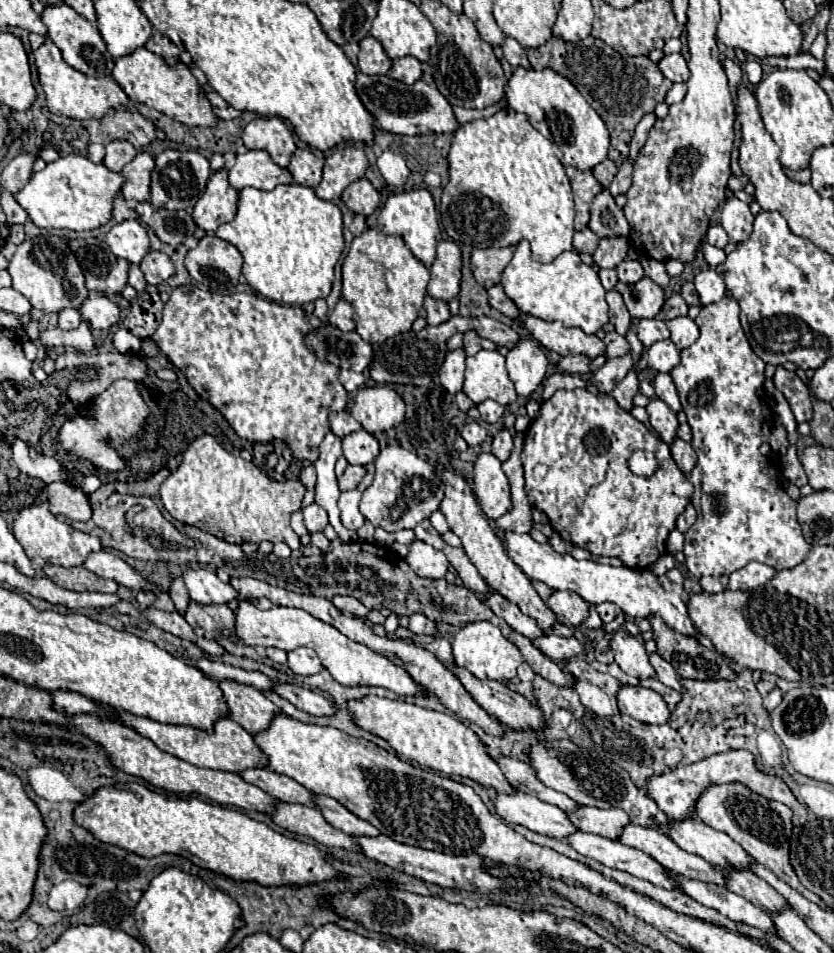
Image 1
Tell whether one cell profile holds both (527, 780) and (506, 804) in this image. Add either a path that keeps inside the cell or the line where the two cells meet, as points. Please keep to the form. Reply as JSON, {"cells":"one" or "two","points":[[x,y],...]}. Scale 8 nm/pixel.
{"cells":"two","points":[[516,790],[523,791],[527,795],[534,795],[537,799],[551,805],[556,805],[559,809],[568,812]]}

